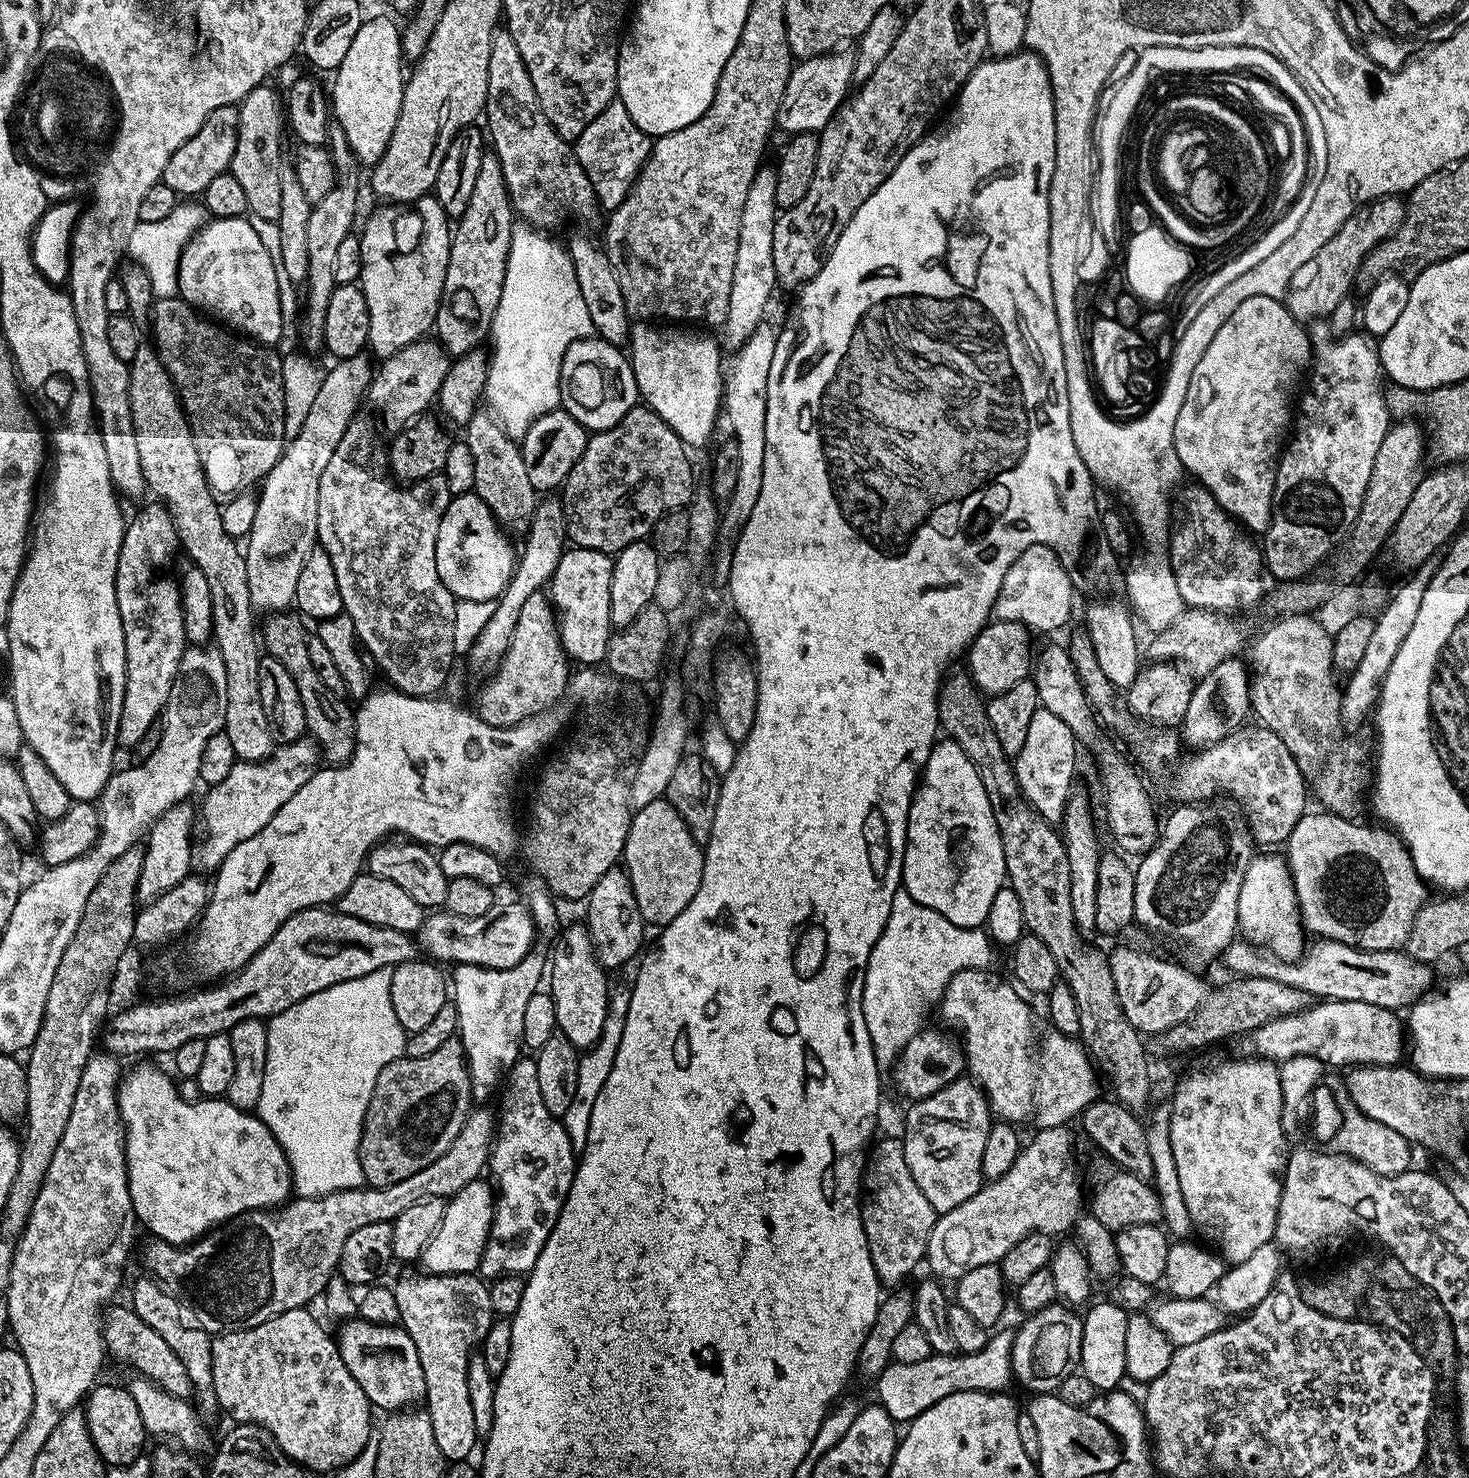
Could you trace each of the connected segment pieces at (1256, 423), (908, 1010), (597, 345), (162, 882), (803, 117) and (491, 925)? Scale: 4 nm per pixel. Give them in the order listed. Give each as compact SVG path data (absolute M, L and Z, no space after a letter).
M1261 296L1246 298L1246 302L1242 302L1242 306L1238 306L1238 310L1234 310L1234 314L1230 314L1230 318L1226 318L1226 322L1222 322L1222 330L1218 330L1218 334L1214 334L1210 346L1206 346L1206 354L1202 354L1198 367L1194 369L1194 378L1190 378L1190 386L1186 386L1186 402L1182 402L1182 410L1178 410L1178 422L1174 422L1172 445L1180 459L1181 469L1187 475L1189 472L1193 481L1203 484L1207 492L1214 494L1214 498L1222 506L1222 510L1229 512L1233 520L1239 522L1252 534L1263 534L1268 531L1270 526L1276 466L1280 462L1282 449L1286 444L1286 433L1294 420L1294 397L1297 395L1312 362L1312 337L1309 331L1304 328L1305 325L1301 321L1292 317L1283 300L1262 298Z
M906 891L894 894L894 902L890 906L890 918L870 954L870 962L866 966L866 978L862 990L862 1014L866 1018L866 1030L870 1030L872 1049L876 1062L881 1069L888 1070L900 1058L900 1052L910 1042L910 1038L920 1035L925 1027L924 1019L928 1011L935 1009L944 996L944 988L958 974L967 968L988 968L992 960L993 941L983 927L963 928L954 926L942 914L914 902Z
M593 334L584 340L575 340L562 358L559 403L589 433L605 432L618 426L624 415L637 407L632 361L620 351L617 345Z
M185 802L170 806L170 810L163 812L148 830L146 843L143 845L144 862L142 864L142 874L138 878L138 890L136 891L136 899L141 905L154 902L162 894L166 894L166 890L170 890L173 886L178 886L178 882L182 882L182 878L186 878L193 871L194 840L192 844L192 827L194 829L197 827L198 812L195 807L191 808L190 805L191 803Z
M834 50L826 55L816 55L814 58L799 61L793 67L776 115L780 130L783 129L790 136L798 133L819 133L829 124L833 114L849 97L854 82L853 57L843 52Z
M523 903L508 904L505 908L497 907L495 910L482 914L478 918L466 918L447 910L436 910L425 919L424 925L420 927L418 933L418 944L424 948L433 961L449 960L449 965L457 964L477 964L480 967L493 968L494 970L506 970L507 968L518 966L526 958L529 951L534 948L538 940L536 922L532 918L531 912Z

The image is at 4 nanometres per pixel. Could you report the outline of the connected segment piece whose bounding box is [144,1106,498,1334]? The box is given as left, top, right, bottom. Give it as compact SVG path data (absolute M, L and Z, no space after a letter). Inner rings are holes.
M476 1106L469 1111L462 1130L458 1130L458 1138L450 1142L450 1150L442 1154L426 1170L418 1170L418 1174L410 1174L410 1178L402 1178L402 1182L394 1182L385 1188L347 1188L341 1192L331 1192L325 1196L302 1196L292 1198L283 1206L271 1210L243 1212L226 1224L219 1225L211 1232L205 1232L199 1240L191 1244L171 1244L165 1240L149 1239L144 1248L144 1264L151 1275L159 1280L176 1299L192 1312L195 1318L209 1334L246 1330L254 1326L262 1326L262 1322L270 1322L278 1314L286 1310L294 1310L311 1305L311 1300L327 1289L333 1273L337 1271L342 1246L346 1246L346 1238L354 1234L362 1226L370 1226L370 1222L387 1220L392 1222L401 1215L408 1206L431 1196L450 1198L462 1186L481 1179L488 1168L488 1158L492 1155L492 1142L496 1134L497 1117L488 1106Z

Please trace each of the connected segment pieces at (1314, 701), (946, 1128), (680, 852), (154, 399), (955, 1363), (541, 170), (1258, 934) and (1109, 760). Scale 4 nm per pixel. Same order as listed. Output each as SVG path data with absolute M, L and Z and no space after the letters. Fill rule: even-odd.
M1291 614L1281 615L1280 620L1276 620L1256 641L1252 644L1252 664L1250 660L1250 683L1252 685L1252 706L1251 711L1254 716L1257 716L1259 723L1263 727L1268 728L1274 734L1278 734L1278 738L1282 738L1282 742L1286 742L1286 750L1290 750L1290 754L1298 762L1300 773L1310 781L1310 792L1313 797L1320 799L1319 807L1321 809L1333 812L1335 816L1347 816L1349 818L1355 817L1357 814L1356 807L1360 804L1360 799L1365 799L1366 793L1370 788L1370 764L1364 761L1364 748L1356 740L1340 740L1332 748L1332 732L1341 731L1342 725L1340 723L1340 697L1342 695L1341 685L1336 685L1338 679L1337 673L1332 667L1332 637L1331 631L1327 632L1318 621L1316 616L1312 614L1305 614L1303 616L1294 616Z
M971 1078L950 1082L938 1094L915 1101L911 1107L904 1116L902 1133L906 1166L910 1166L918 1190L926 1194L926 1202L936 1213L949 1212L954 1206L962 1206L966 1198L974 1198L985 1183L982 1154L994 1123L992 1109L980 1085Z
M663 798L633 811L622 864L633 886L642 918L649 925L663 926L678 918L678 914L690 906L694 894L698 894L704 873L704 849L691 836L678 810Z
M141 343L138 354L134 354L132 363L128 365L128 373L130 374L130 414L134 418L134 438L138 438L138 458L142 466L142 478L146 485L147 491L152 492L157 501L167 508L170 518L176 527L176 536L180 539L182 552L188 555L187 559L191 563L198 566L198 570L202 570L202 575L206 578L206 583L210 585L210 602L214 606L214 618L212 619L212 637L214 646L219 649L220 657L226 666L226 718L224 719L223 731L226 738L230 738L231 744L234 746L234 754L237 761L241 760L266 760L274 751L274 741L272 731L270 730L270 722L266 722L266 710L262 710L262 693L258 690L258 666L262 659L262 644L258 639L258 624L256 628L257 617L254 615L254 609L250 602L250 586L246 582L246 562L244 561L243 551L238 547L237 541L227 534L223 525L223 514L221 512L221 501L216 499L216 495L208 488L206 482L206 474L202 470L202 462L198 458L198 446L194 446L194 434L188 425L188 415L184 412L184 407L180 404L180 396L176 392L174 382L170 378L170 374L166 370L166 366L162 366L162 362L156 356L156 349L151 343Z
M993 1331L989 1335L988 1345L981 1352L965 1352L951 1356L936 1354L927 1365L928 1372L908 1370L905 1371L908 1372L905 1376L881 1376L878 1381L879 1403L892 1415L893 1420L911 1422L917 1420L926 1410L930 1410L930 1406L942 1402L942 1398L950 1398L950 1394L1004 1392L1012 1380L1012 1336L1008 1332L1000 1331Z
M507 30L496 31L494 42L490 46L490 70L486 74L486 102L482 116L485 121L488 119L486 132L502 166L502 174L506 178L515 215L521 221L541 230L553 230L552 228L558 227L567 216L577 216L580 220L595 218L596 212L598 213L598 201L594 194L594 186L586 170L582 170L573 145L563 140L554 130L550 118L546 118L538 102L534 82L530 82L530 70L526 70L526 62L522 62L522 53Z
M1274 854L1255 855L1248 863L1243 875L1242 886L1239 887L1238 920L1237 927L1241 935L1249 943L1262 947L1282 961L1297 960L1306 947L1306 930L1301 922L1300 907L1297 904L1296 891L1293 888L1292 878L1289 874L1287 859Z
M1048 644L1044 649L1039 649L1038 655L1034 660L1034 683L1040 699L1040 707L1050 710L1050 714L1054 714L1058 718L1062 718L1062 722L1066 722L1066 726L1070 726L1070 730L1076 735L1077 745L1084 746L1088 744L1088 748L1092 751L1096 758L1096 764L1100 767L1100 772L1104 775L1104 814L1108 818L1108 828L1112 831L1112 836L1116 839L1116 844L1125 853L1136 852L1135 854L1143 854L1155 846L1158 839L1158 820L1156 824L1156 816L1152 813L1152 800L1148 797L1148 792L1144 789L1144 784L1140 781L1140 776L1134 769L1128 765L1128 760L1122 753L1116 749L1116 744L1111 740L1111 735L1103 736L1102 733L1096 732L1102 728L1101 721L1093 711L1092 705L1089 703L1084 693L1082 682L1076 673L1074 662L1070 658L1067 647L1061 644Z

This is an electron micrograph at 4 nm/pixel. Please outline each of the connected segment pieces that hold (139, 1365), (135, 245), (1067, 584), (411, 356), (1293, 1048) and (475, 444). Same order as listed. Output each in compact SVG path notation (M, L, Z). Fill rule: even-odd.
M119 1302L113 1303L111 1307L103 1313L104 1322L104 1346L109 1357L121 1360L124 1364L129 1364L133 1373L145 1376L147 1380L152 1380L162 1390L174 1394L178 1398L188 1400L193 1395L190 1377L186 1374L186 1366L182 1366L178 1354L170 1350L170 1346L155 1330L150 1330L142 1318L131 1306L124 1308Z
M177 202L174 211L167 218L158 222L140 222L134 226L134 234L130 234L127 255L135 263L146 270L146 278L150 278L153 297L176 296L179 284L180 259L184 247L195 238L196 233L204 227L206 213L203 203Z
M1051 543L1035 544L1022 554L1002 578L1000 593L994 605L995 619L1006 622L1018 622L1033 633L1056 632L1072 616L1072 588L1074 592L1074 576L1064 569L1062 561L1056 557Z
M435 338L415 340L393 356L387 357L384 364L375 369L372 383L366 393L367 403L372 403L380 411L379 419L384 419L383 427L389 428L389 433L395 434L407 428L413 420L420 419L429 411L428 408L437 403L442 381L446 379L446 370L450 363L448 351Z
M1320 1000L1319 1002L1313 1003L1312 1007L1302 1010L1298 1014L1290 1014L1286 1018L1278 1018L1274 1022L1266 1022L1264 1026L1258 1026L1253 1032L1247 1033L1243 1037L1242 1043L1244 1043L1244 1048L1249 1057L1259 1058L1262 1060L1271 1060L1273 1062L1283 1062L1294 1058L1295 1056L1312 1056L1316 1060L1319 1060L1321 1065L1328 1066L1328 1064L1333 1064L1336 1068L1347 1069L1349 1066L1367 1066L1370 1064L1391 1064L1393 1066L1399 1065L1401 1063L1400 1055L1405 1055L1406 1052L1406 1028L1400 1020L1395 1011L1390 1008L1383 1008L1377 1004L1371 1004L1370 1002L1346 1002L1345 1000Z
M481 410L466 426L466 442L474 457L474 491L496 516L501 528L509 533L527 533L538 503L538 493L526 475L526 462L521 445L506 434L503 423L491 411Z

